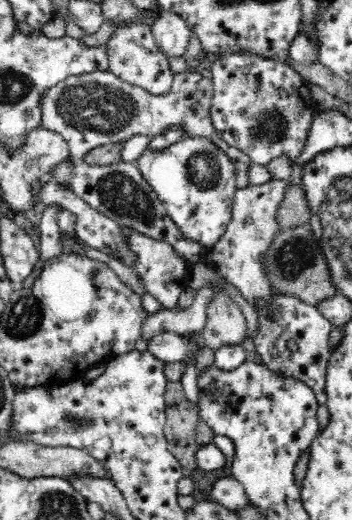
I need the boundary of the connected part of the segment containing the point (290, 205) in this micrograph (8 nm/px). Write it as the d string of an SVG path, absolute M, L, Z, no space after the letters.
M297 177L294 184L290 186L290 190L286 192L286 198L283 199L278 216L281 221L281 230L293 224L305 224L311 218L307 191L300 177Z

